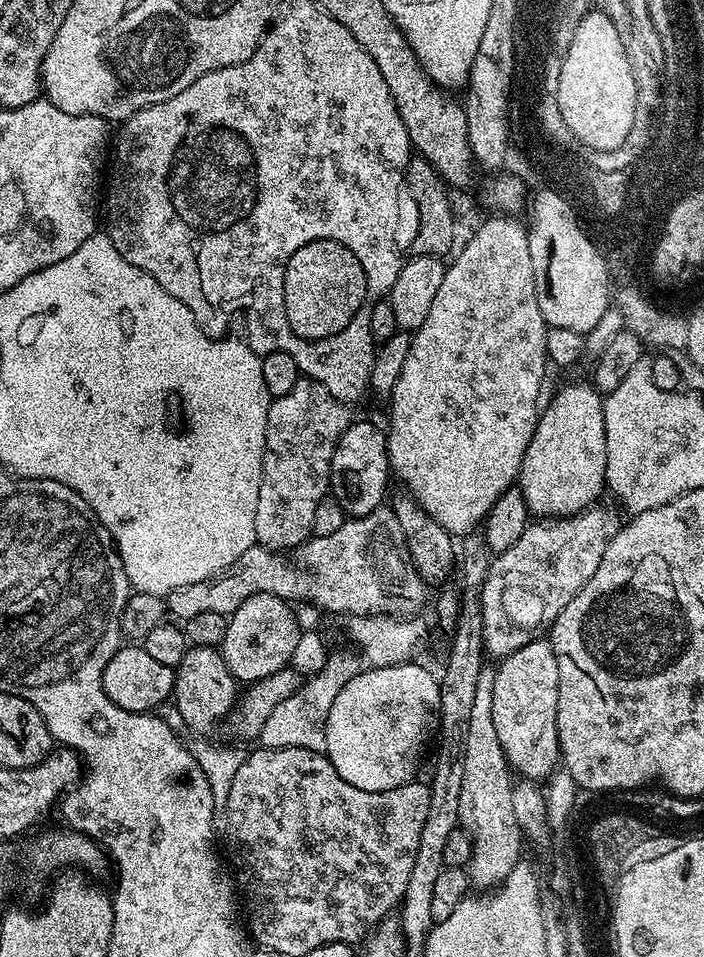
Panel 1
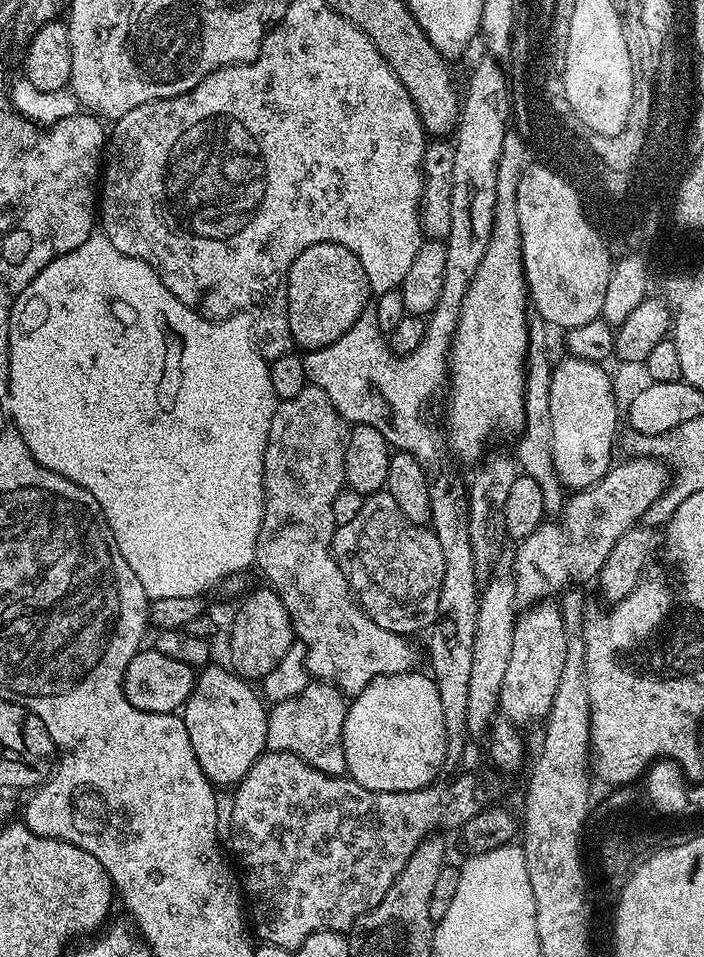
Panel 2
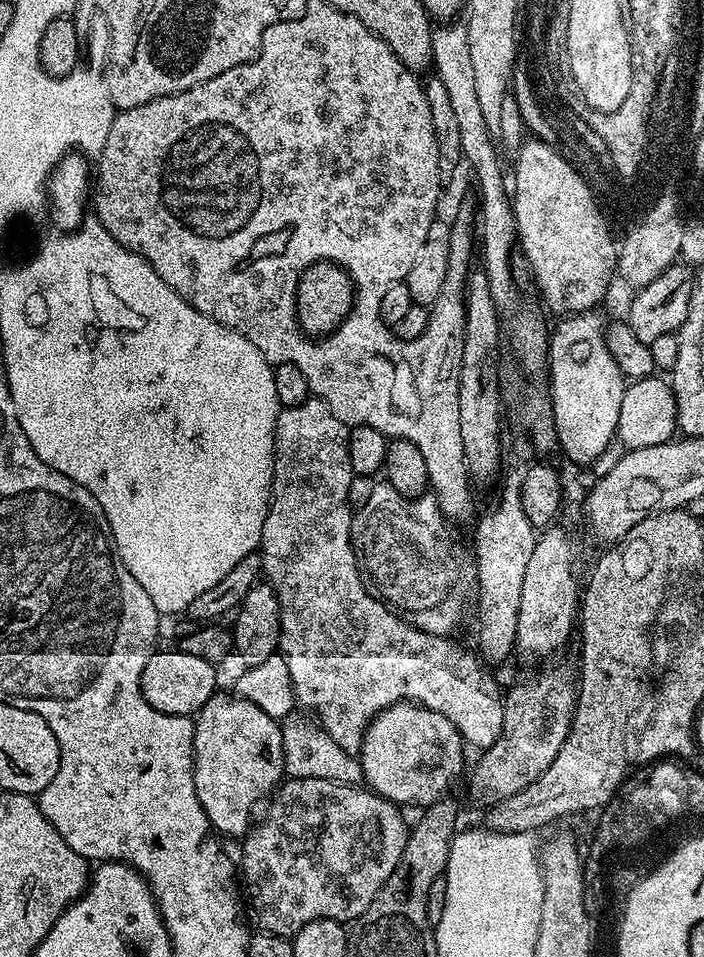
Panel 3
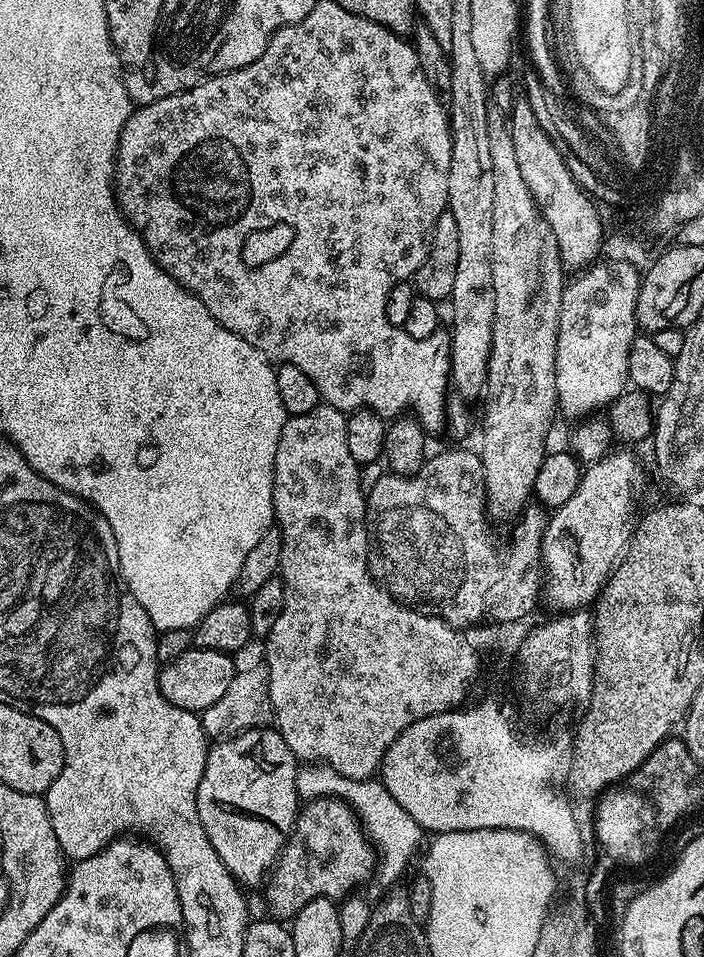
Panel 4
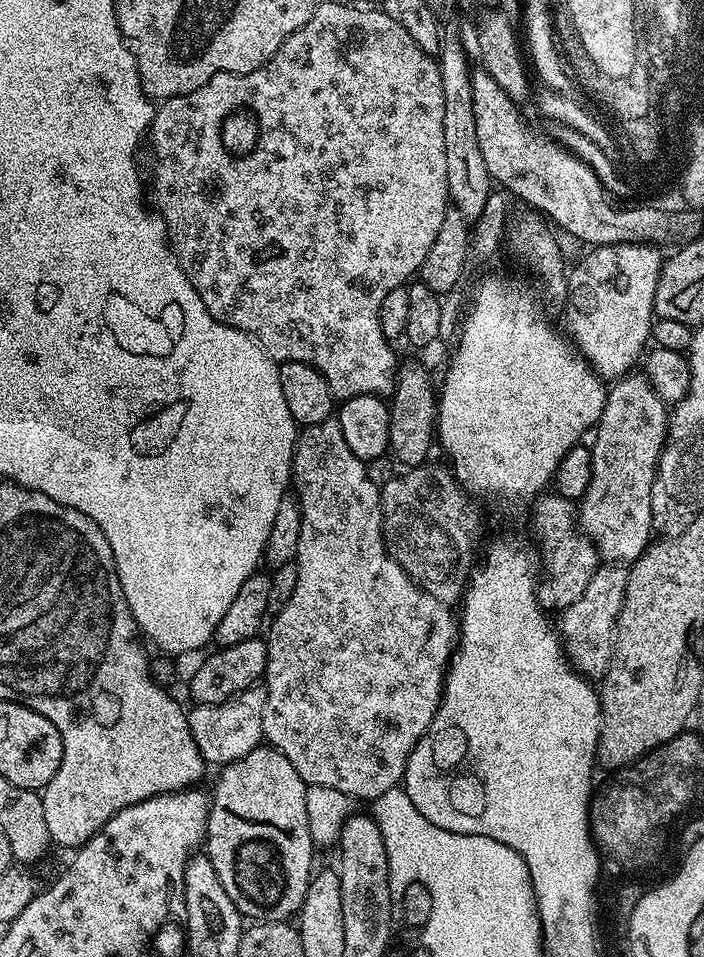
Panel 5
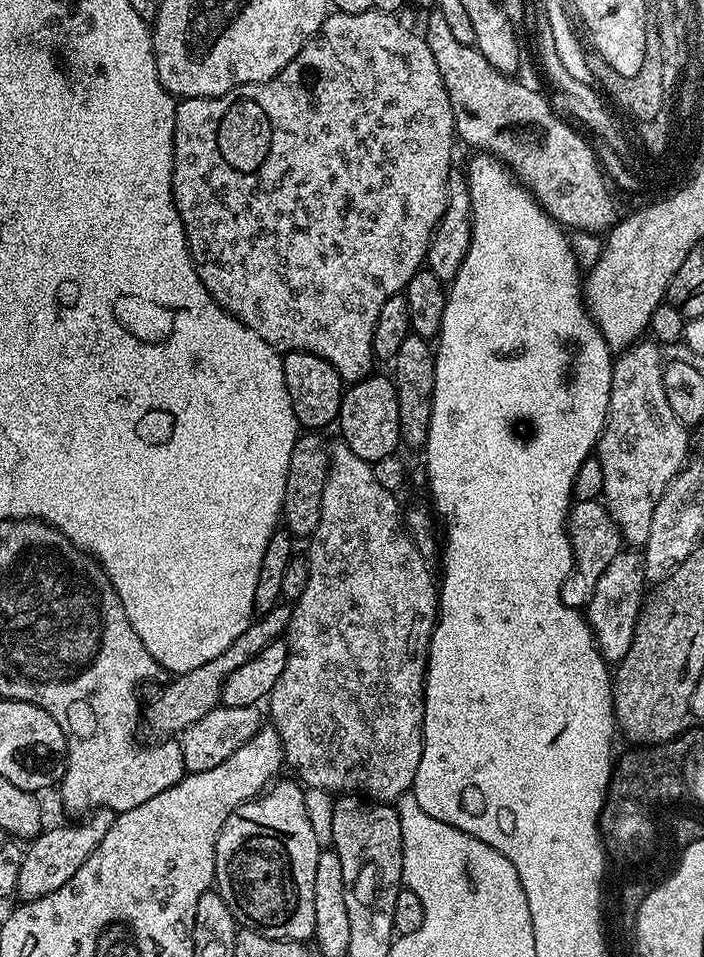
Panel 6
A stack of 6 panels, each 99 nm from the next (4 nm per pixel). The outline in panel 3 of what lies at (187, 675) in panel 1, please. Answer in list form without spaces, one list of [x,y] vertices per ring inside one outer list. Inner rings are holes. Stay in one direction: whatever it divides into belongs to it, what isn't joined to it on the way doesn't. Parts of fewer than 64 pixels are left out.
[[[217,694],[200,707],[192,729],[192,769],[198,802],[202,802],[202,810],[206,810],[208,820],[221,837],[243,837],[253,827],[252,815],[255,814],[256,807],[260,803],[263,805],[285,779],[282,727],[274,718],[270,718],[270,714],[266,714],[266,710],[258,710],[258,706],[249,700],[243,700],[235,694]]]

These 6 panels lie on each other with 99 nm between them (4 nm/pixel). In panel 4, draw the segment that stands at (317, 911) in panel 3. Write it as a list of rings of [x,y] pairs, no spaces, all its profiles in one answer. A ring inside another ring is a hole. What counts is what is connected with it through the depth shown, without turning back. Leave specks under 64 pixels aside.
[[[309,800],[296,813],[296,825],[271,873],[268,908],[272,912],[269,913],[276,918],[291,918],[306,902],[314,902],[314,898],[343,901],[377,872],[376,849],[355,812],[342,800]]]

